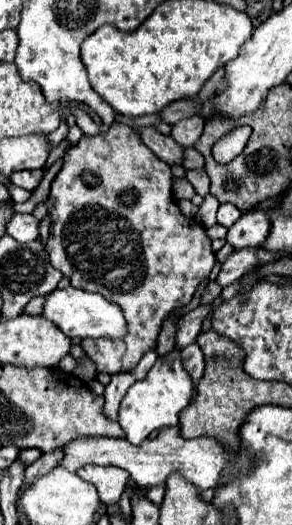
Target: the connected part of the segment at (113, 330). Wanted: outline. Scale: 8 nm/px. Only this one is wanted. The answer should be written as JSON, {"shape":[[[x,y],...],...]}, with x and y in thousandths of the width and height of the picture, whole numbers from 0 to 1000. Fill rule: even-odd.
{"shape":[[[229,545],[216,552],[188,549],[175,560],[161,560],[140,602],[161,606],[168,613],[182,613],[223,640],[236,644],[414,644],[421,636],[435,636],[435,617],[421,606],[421,594],[366,575],[346,560],[318,560],[318,556],[291,556],[277,549],[250,549]]]}

